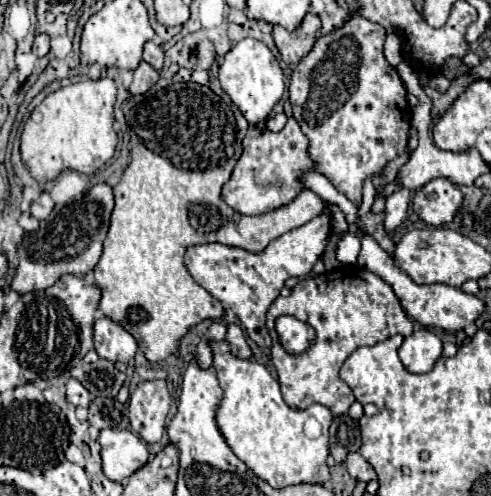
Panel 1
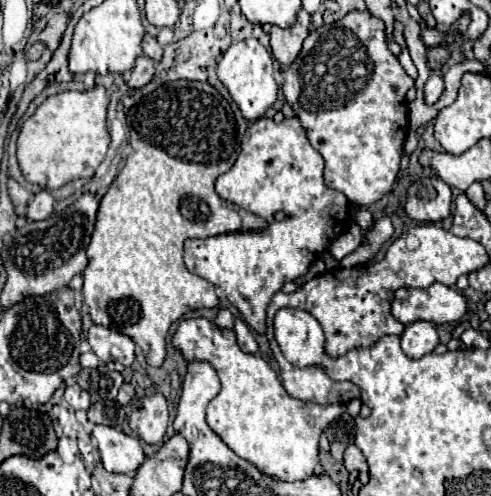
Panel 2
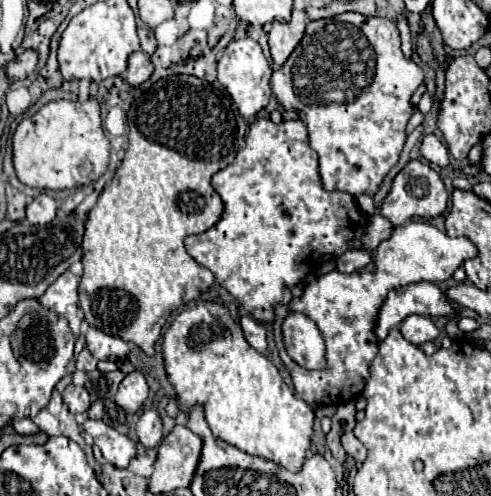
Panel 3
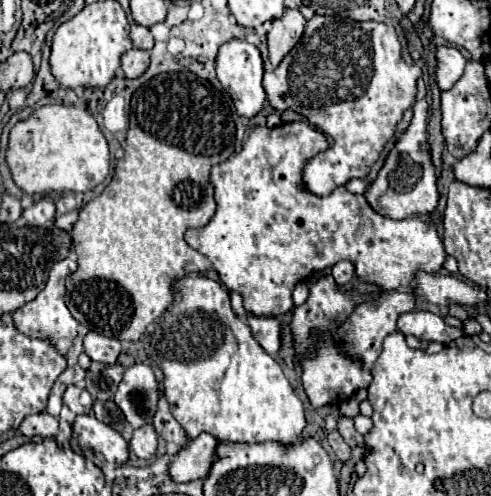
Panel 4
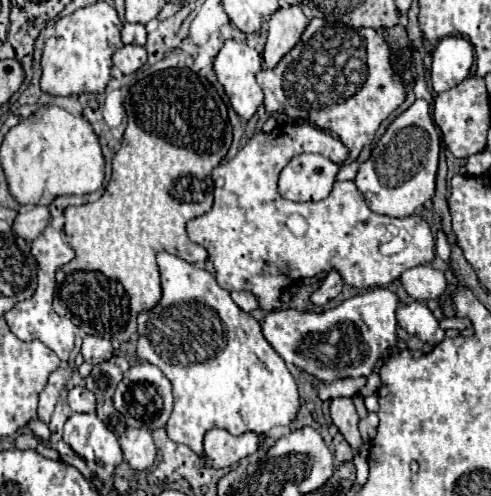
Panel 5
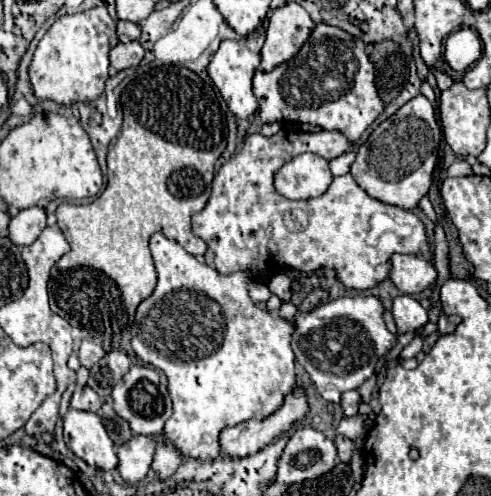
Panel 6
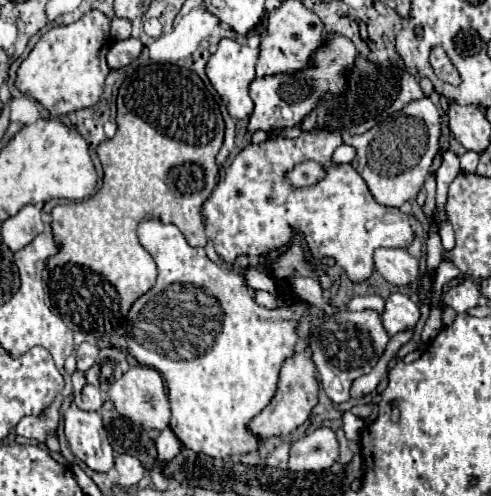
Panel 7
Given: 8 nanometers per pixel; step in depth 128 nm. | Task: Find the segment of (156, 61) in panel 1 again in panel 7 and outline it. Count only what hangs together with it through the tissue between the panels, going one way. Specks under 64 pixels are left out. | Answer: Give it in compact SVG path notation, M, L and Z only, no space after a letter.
M112 18L112 22L110 22L110 36L114 40L130 38L130 22L124 20L124 18Z

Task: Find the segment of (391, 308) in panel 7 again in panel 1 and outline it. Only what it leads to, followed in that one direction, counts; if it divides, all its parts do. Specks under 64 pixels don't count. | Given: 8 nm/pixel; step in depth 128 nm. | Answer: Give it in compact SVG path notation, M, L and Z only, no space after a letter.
M418 328L410 336L404 338L398 352L400 352L402 364L410 372L414 374L430 372L434 362L442 356L442 340L430 330Z

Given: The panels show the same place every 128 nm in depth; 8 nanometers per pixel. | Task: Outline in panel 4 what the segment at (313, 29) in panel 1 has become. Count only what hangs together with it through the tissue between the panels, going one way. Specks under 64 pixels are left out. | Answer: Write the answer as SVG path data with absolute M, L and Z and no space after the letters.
M286 10L282 18L272 20L272 30L268 32L268 58L272 66L280 64L280 60L298 44L306 26L306 18L300 10Z

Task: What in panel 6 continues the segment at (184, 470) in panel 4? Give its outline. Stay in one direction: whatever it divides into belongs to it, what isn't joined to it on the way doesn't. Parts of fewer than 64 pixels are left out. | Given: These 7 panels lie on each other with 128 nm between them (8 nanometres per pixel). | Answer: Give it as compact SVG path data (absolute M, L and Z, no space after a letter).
M296 386L286 398L284 404L272 412L272 416L266 416L264 420L246 420L242 424L236 424L232 428L224 428L220 434L220 446L222 452L228 456L250 456L256 454L258 450L262 450L264 446L268 446L270 442L274 442L278 436L282 436L284 432L288 432L292 428L292 424L296 424L298 420L302 420L308 412L308 400L306 400L306 392L302 386Z

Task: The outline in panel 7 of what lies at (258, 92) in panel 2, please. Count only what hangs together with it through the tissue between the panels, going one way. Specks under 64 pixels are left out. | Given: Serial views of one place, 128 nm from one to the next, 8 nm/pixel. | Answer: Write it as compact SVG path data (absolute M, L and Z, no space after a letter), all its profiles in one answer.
M220 40L218 50L210 56L210 60L206 64L206 74L208 74L214 90L226 102L232 118L248 118L254 110L254 102L248 96L248 86L256 78L256 74L254 74L256 60L258 60L258 50L238 44L236 40Z

